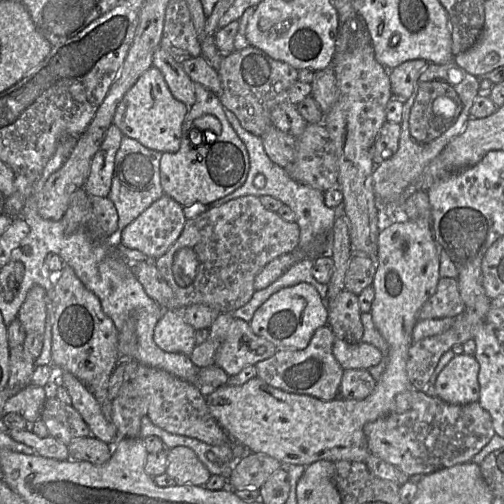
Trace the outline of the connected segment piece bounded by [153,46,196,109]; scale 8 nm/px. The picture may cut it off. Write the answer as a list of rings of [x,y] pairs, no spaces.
[[[160,46],[153,55],[153,67],[162,72],[173,97],[190,109],[196,101],[194,82],[182,68],[181,63]]]

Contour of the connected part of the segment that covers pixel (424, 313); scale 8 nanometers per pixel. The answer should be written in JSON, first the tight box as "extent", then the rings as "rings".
{"extent":[418,277,465,319],"rings":[[[441,277],[436,292],[420,309],[418,319],[456,318],[464,311],[465,304],[460,296],[457,279]]]}

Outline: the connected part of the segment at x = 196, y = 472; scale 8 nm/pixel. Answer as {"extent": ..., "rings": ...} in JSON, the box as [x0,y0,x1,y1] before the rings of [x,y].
{"extent":[166,446,211,487],"rings":[[[186,446],[167,449],[167,460],[166,474],[174,479],[176,485],[203,487],[211,477],[197,454]]]}

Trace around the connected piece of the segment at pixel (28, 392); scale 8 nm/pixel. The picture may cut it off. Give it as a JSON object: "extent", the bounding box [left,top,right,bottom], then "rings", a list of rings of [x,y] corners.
{"extent":[3,384,46,425],"rings":[[[30,384],[7,400],[3,409],[4,415],[19,414],[31,425],[40,419],[46,400],[43,387]]]}

